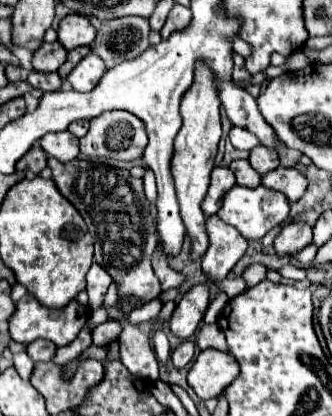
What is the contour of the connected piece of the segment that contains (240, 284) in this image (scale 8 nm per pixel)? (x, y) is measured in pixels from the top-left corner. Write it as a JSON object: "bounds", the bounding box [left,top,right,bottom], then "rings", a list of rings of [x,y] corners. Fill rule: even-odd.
{"bounds":[221,277,247,297],"rings":[[[237,277],[237,279],[225,279],[225,283],[221,287],[225,289],[225,293],[229,297],[235,297],[235,295],[239,295],[239,293],[243,293],[247,289],[247,285],[245,285],[245,281],[241,277]]]}

